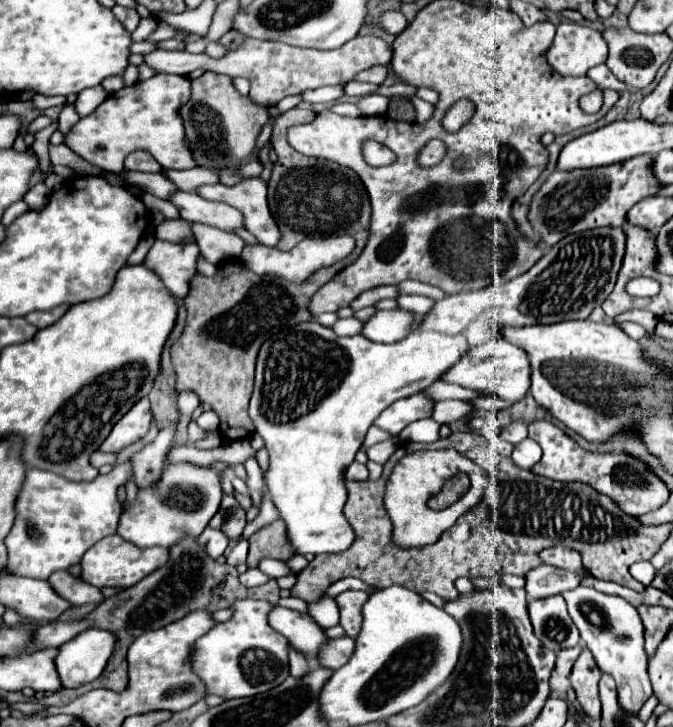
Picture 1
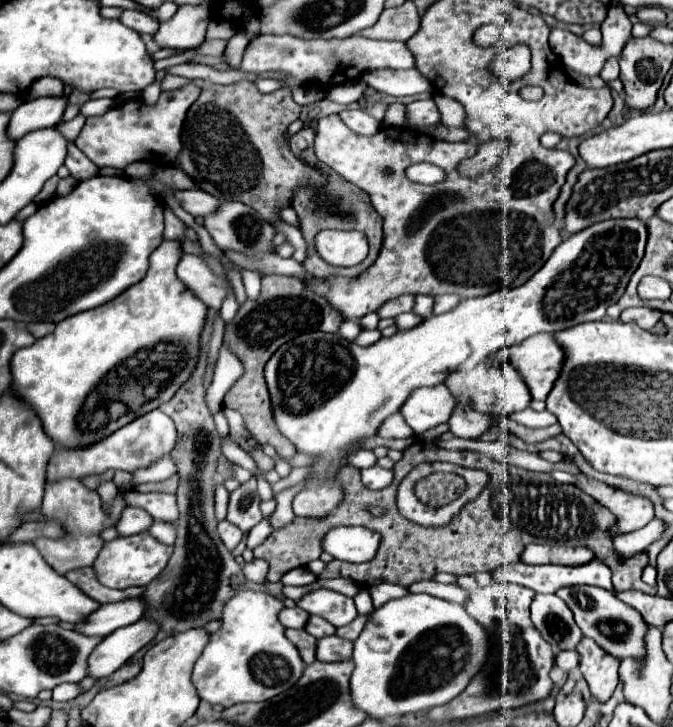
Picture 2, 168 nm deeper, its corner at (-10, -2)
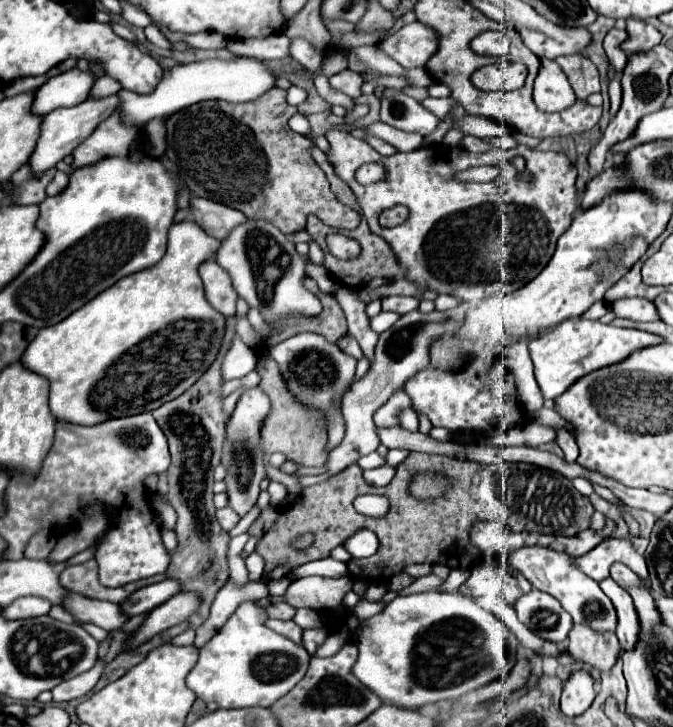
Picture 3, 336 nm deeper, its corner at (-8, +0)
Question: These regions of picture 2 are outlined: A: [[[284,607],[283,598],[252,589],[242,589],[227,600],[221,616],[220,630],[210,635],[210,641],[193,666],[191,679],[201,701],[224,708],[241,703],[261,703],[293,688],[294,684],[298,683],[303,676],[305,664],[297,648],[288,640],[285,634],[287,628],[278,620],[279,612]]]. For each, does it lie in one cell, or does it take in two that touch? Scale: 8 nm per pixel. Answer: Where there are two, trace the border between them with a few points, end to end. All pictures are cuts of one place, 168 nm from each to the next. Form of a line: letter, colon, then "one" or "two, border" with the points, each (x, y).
A: one

